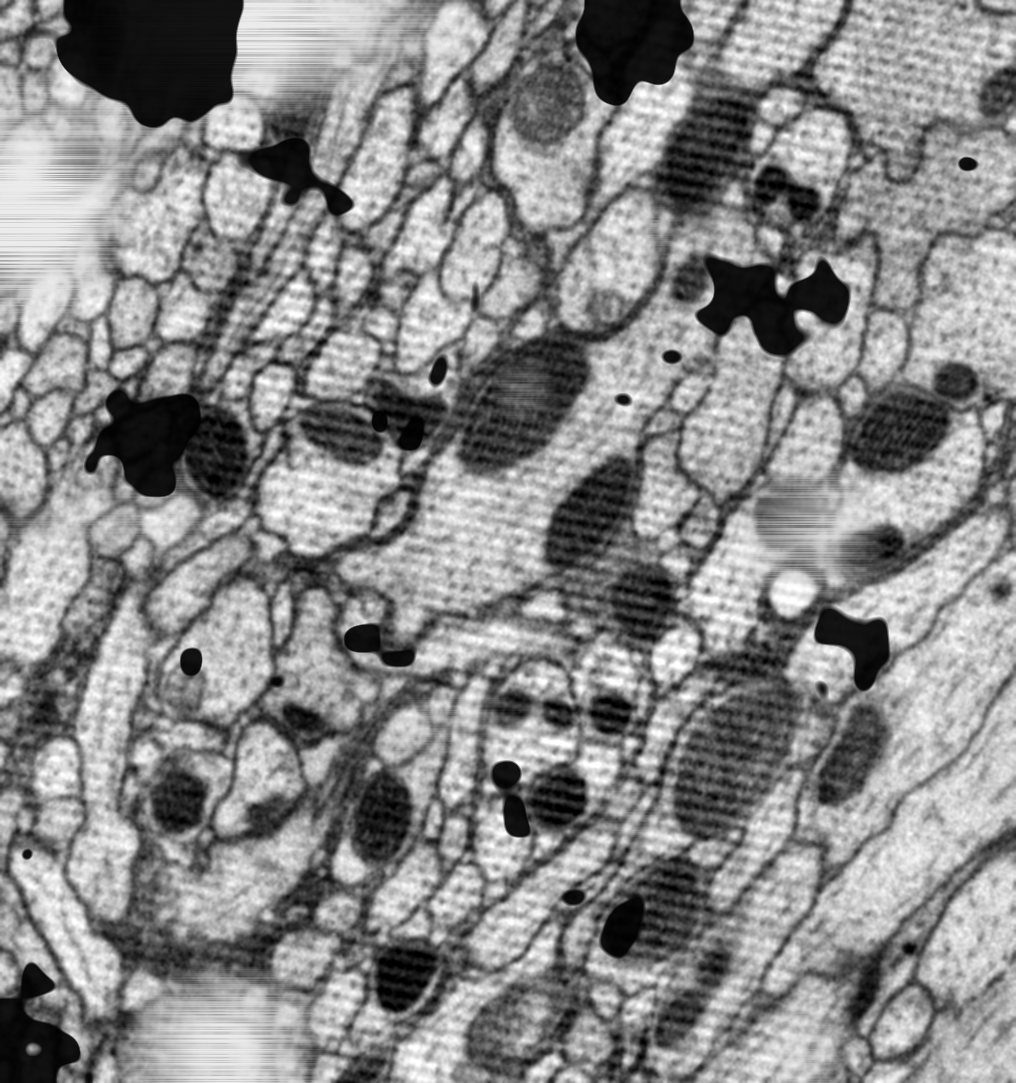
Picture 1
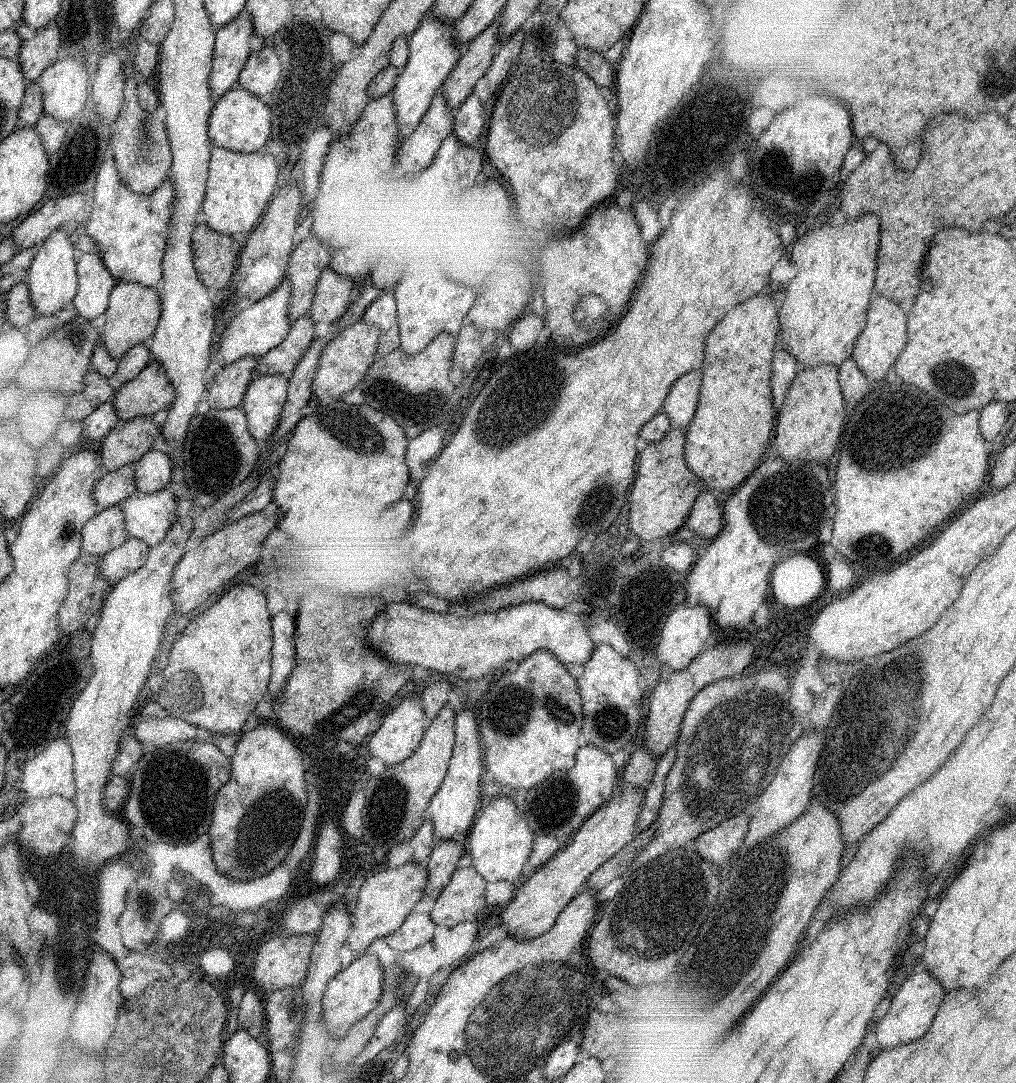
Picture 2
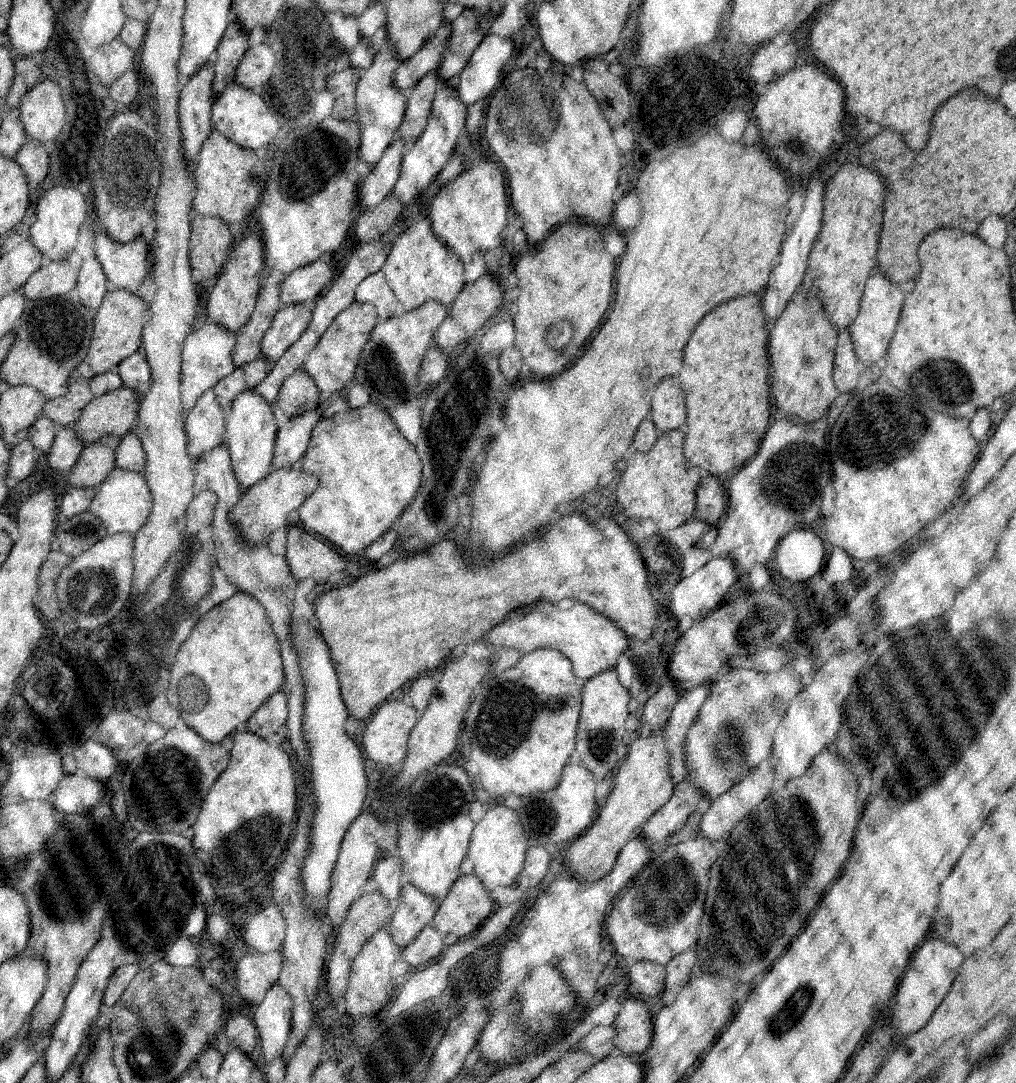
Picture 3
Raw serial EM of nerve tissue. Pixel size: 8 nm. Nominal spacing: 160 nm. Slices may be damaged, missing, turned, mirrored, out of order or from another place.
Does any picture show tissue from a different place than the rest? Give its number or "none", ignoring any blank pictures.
none

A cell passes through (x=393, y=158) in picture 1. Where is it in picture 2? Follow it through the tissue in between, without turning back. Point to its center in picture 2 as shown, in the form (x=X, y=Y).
(x=358, y=168)

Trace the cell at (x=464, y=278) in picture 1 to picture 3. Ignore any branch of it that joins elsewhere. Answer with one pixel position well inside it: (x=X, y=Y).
(x=469, y=215)

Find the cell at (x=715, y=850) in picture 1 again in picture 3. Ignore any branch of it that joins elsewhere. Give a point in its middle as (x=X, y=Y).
(x=718, y=821)

